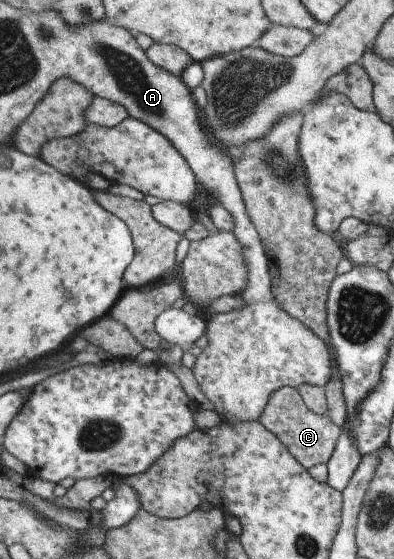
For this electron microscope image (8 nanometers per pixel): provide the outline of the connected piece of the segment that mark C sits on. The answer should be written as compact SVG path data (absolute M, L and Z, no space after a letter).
M282 386L269 393L258 420L265 428L270 428L281 442L286 442L290 455L304 469L318 463L326 463L341 432L340 428L324 415L319 416L310 412L292 386Z

